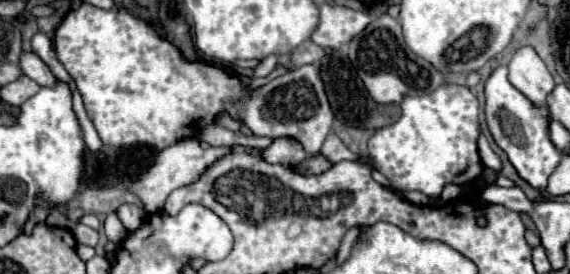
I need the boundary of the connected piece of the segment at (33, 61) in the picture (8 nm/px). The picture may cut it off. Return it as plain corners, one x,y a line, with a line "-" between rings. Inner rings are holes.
22,51
20,53
20,69
24,75
34,79
42,87
52,87
56,83
56,77
52,75
50,67
36,53

